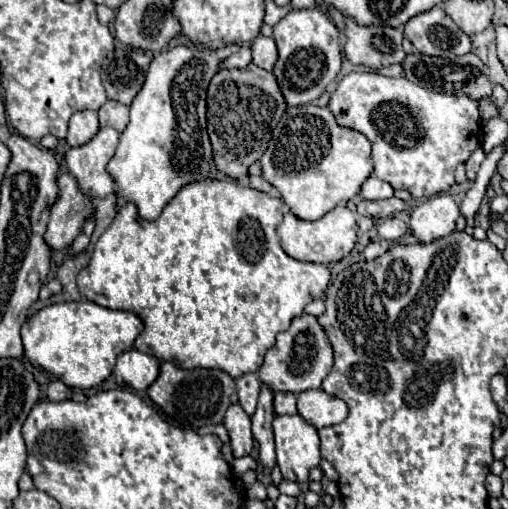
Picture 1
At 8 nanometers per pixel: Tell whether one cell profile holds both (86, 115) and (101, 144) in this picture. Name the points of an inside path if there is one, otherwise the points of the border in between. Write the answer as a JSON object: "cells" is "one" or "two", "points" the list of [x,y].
{"cells":"two","points":[[67,147],[83,146],[83,144],[86,144],[87,142],[89,142],[89,140],[92,140],[97,135],[97,132],[100,130],[100,127]]}

